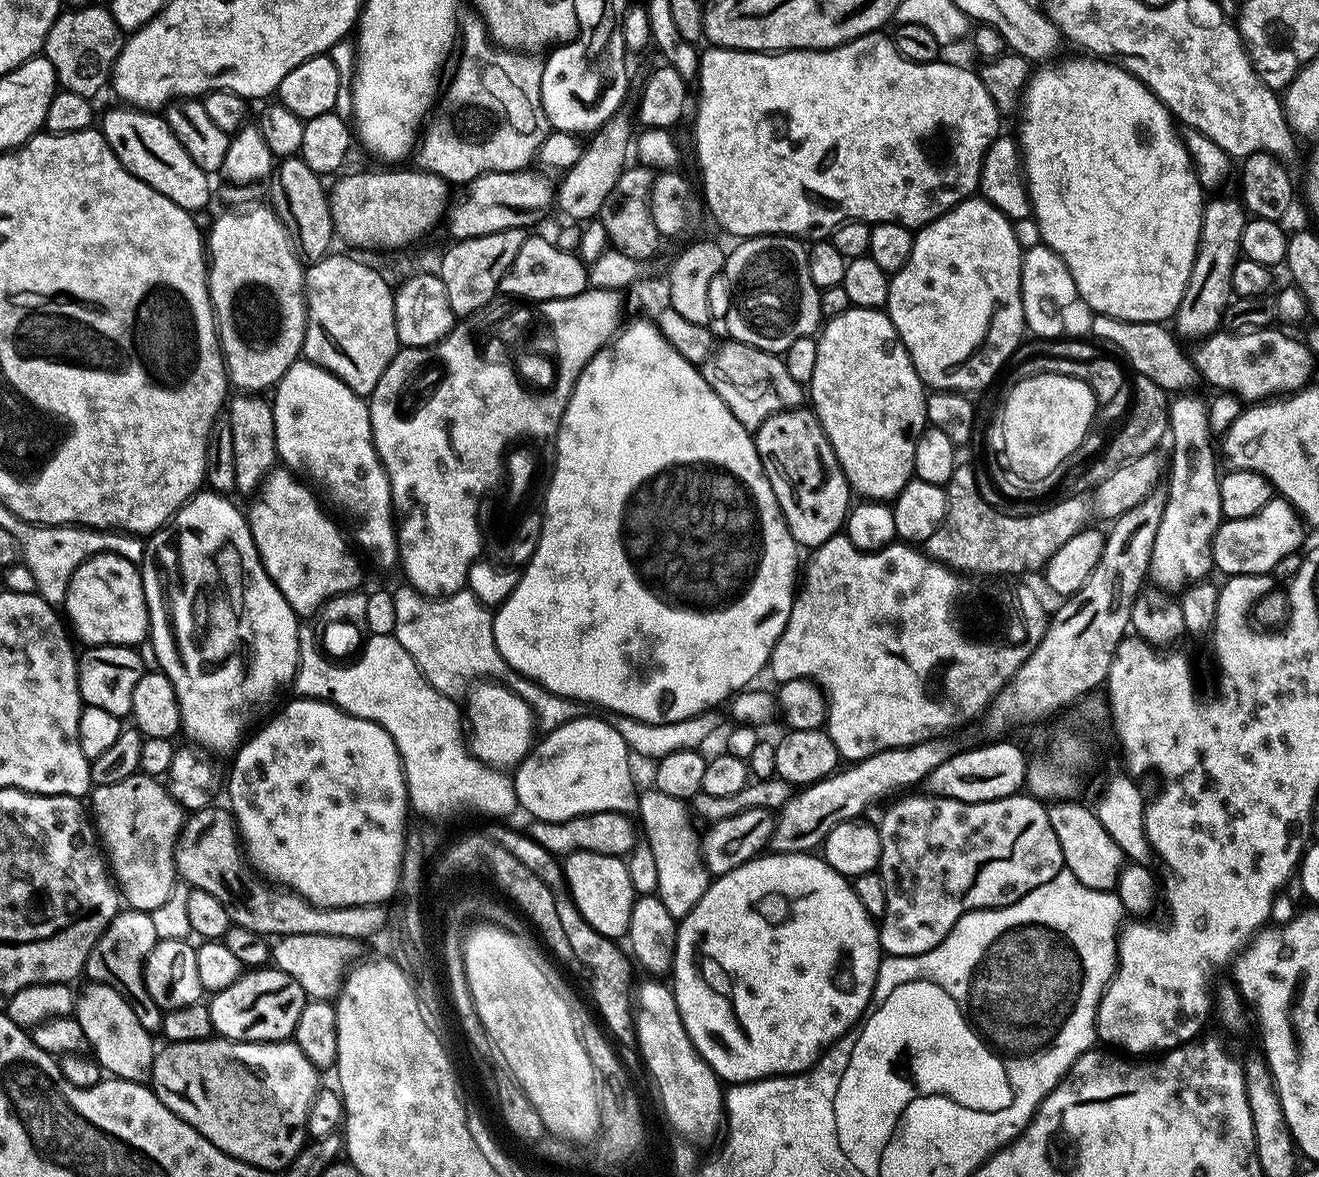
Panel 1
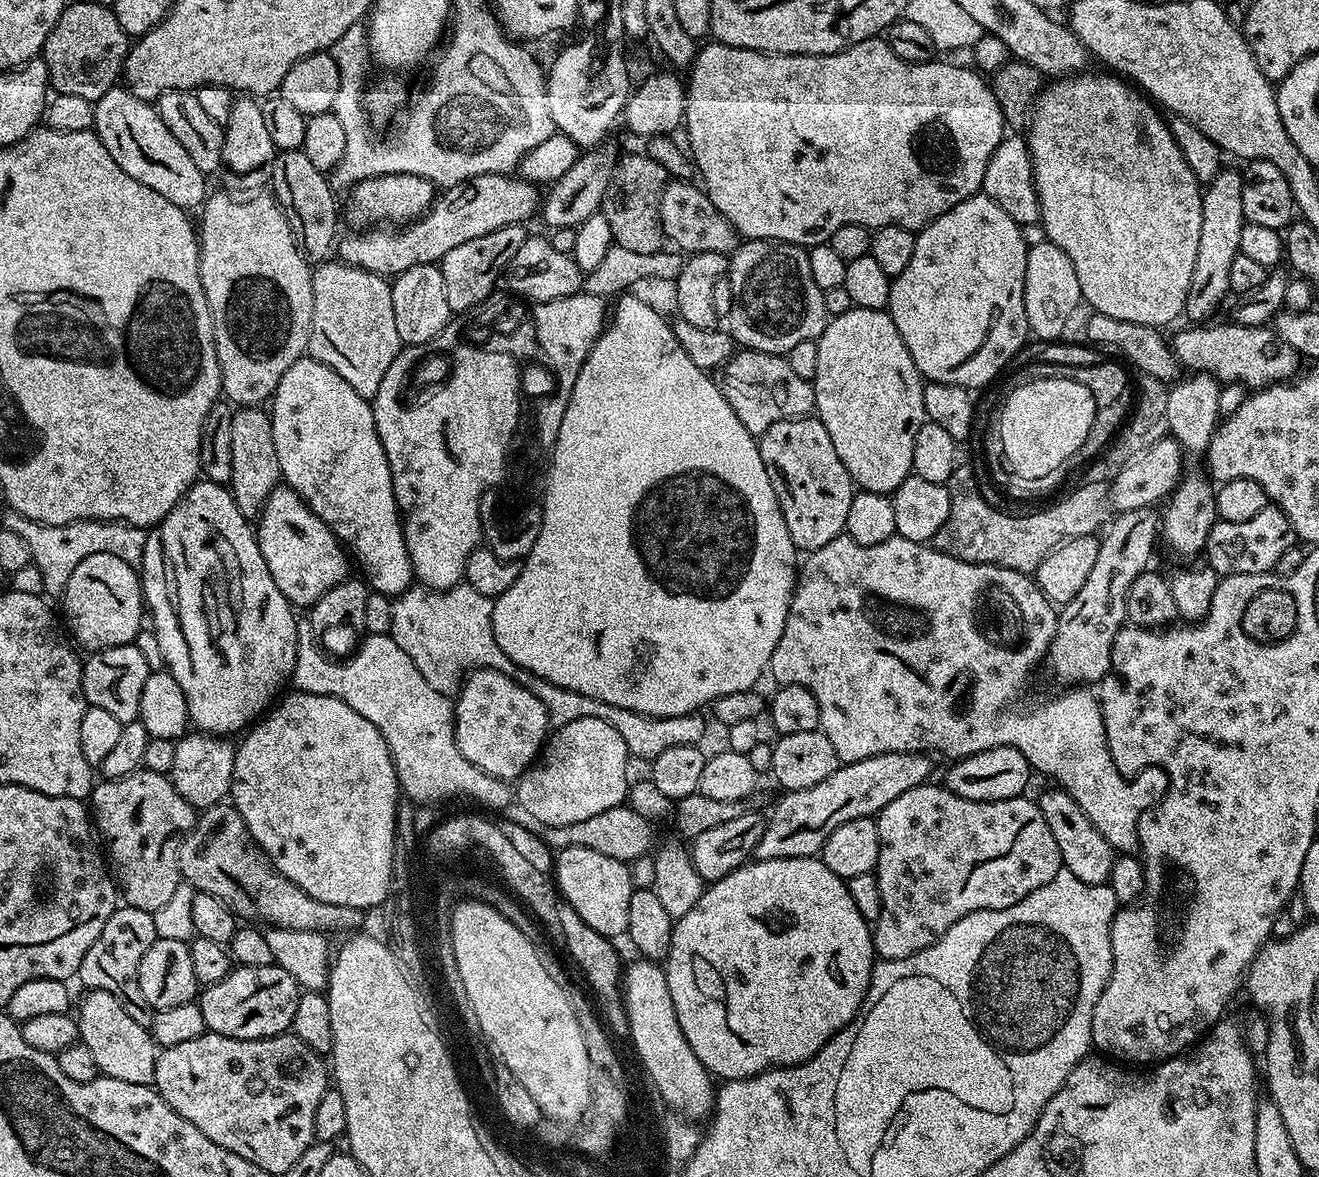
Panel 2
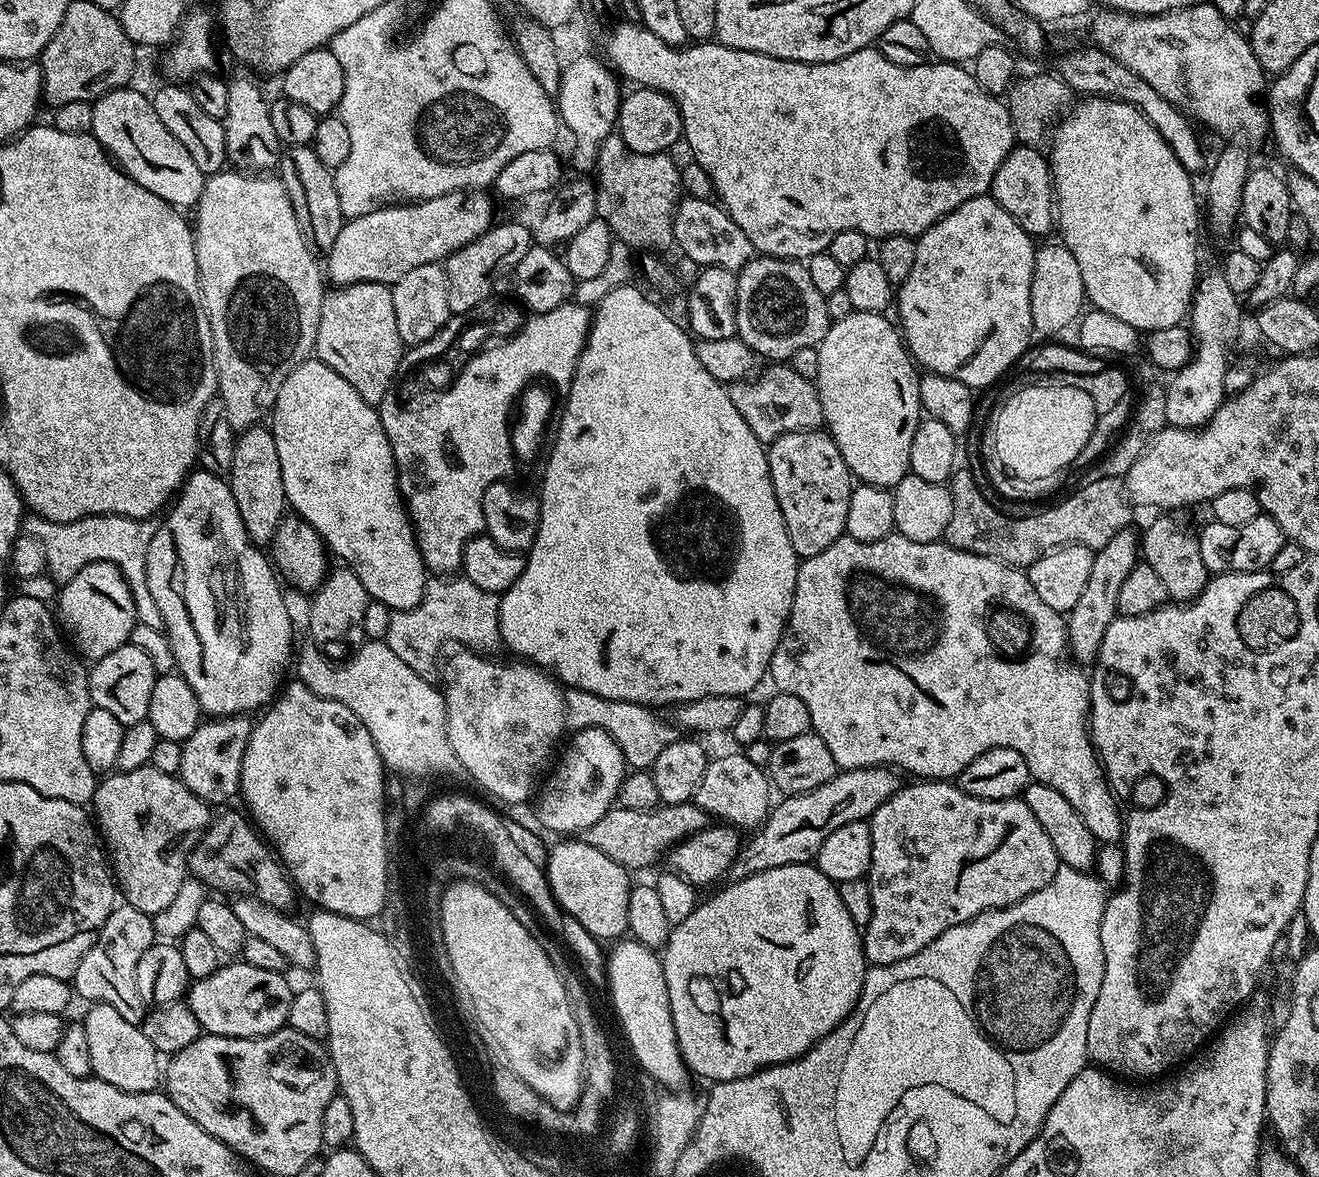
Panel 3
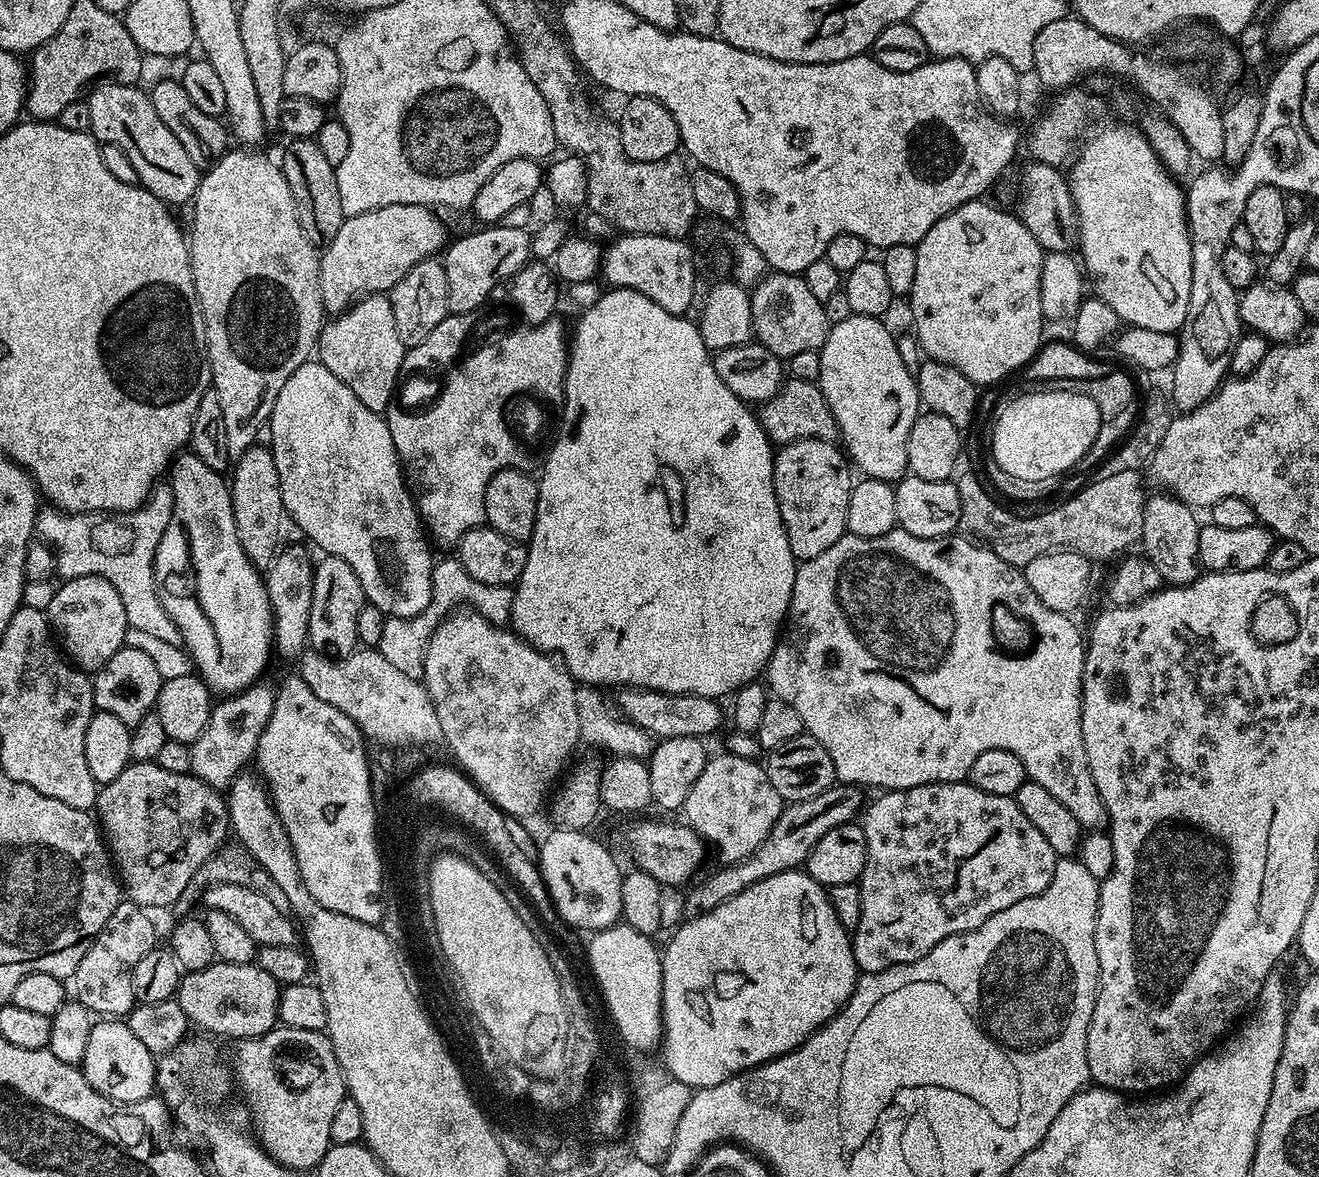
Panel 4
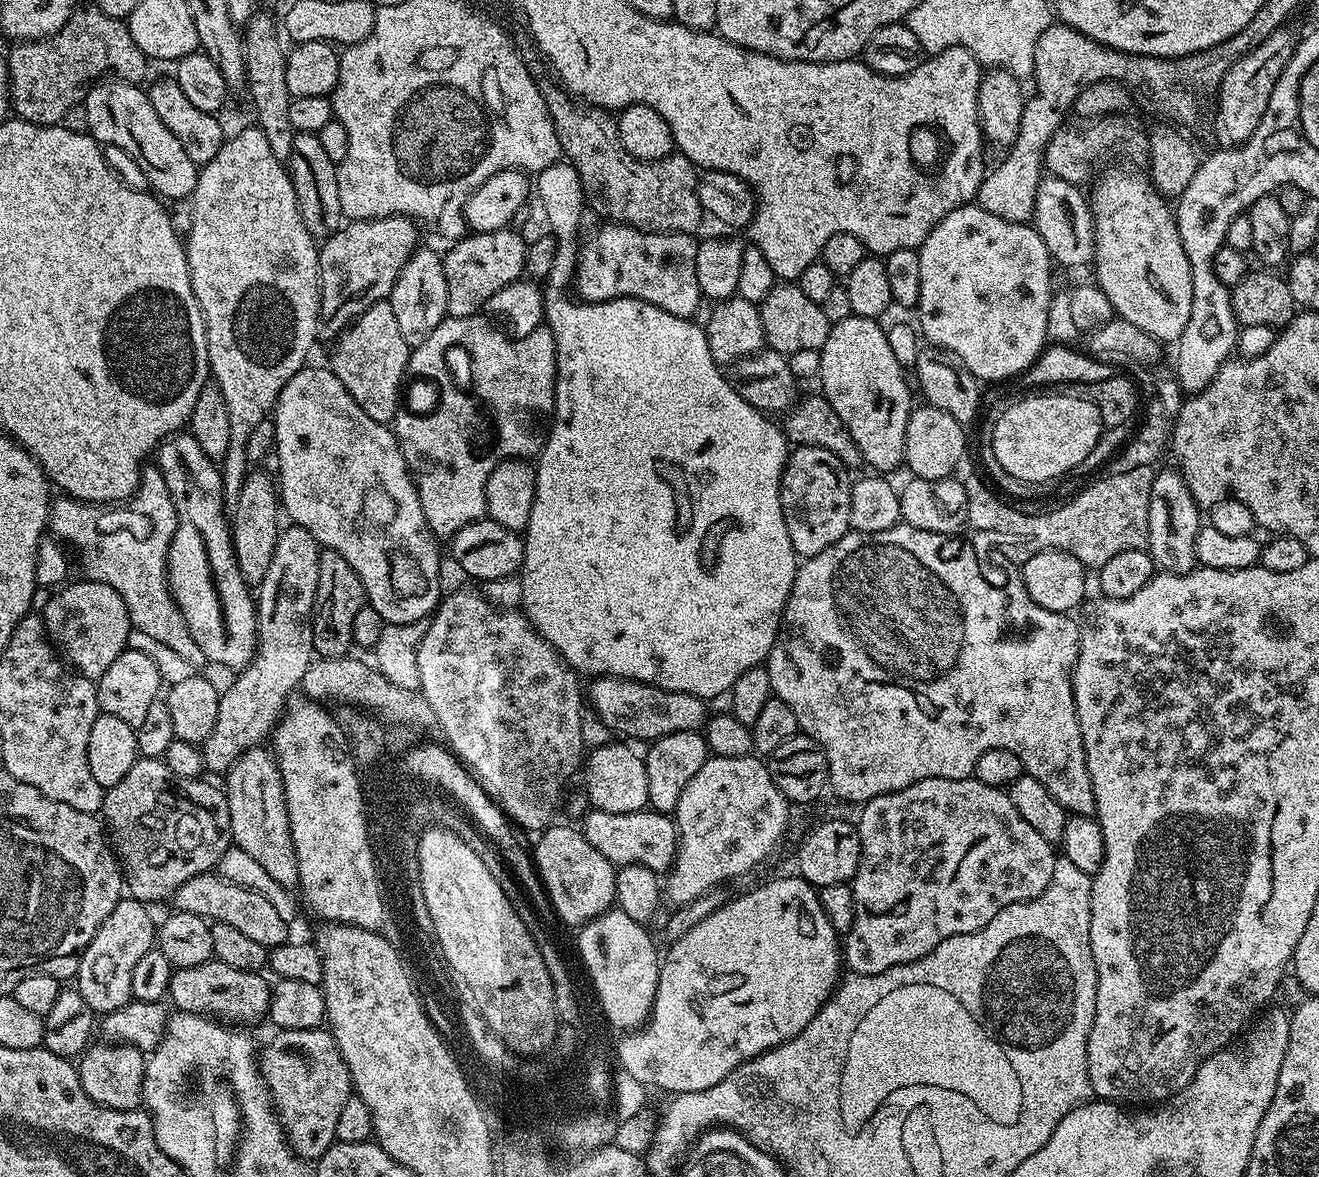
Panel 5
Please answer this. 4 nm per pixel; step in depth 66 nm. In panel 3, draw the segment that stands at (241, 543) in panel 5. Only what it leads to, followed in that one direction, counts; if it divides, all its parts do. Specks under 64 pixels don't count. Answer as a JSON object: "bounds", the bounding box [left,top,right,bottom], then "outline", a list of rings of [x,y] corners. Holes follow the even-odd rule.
{"bounds":[227,426,286,545],"outline":[[[253,426],[243,429],[237,435],[234,458],[227,475],[230,477],[234,502],[238,502],[238,514],[242,514],[242,526],[246,526],[248,537],[257,545],[267,545],[277,524],[286,516],[282,466],[278,463],[278,446],[274,446],[271,427]]]}

